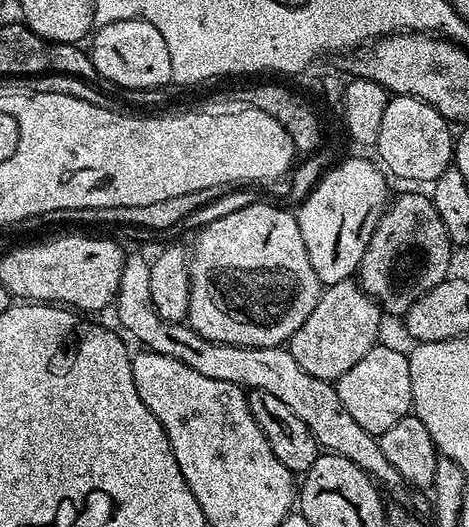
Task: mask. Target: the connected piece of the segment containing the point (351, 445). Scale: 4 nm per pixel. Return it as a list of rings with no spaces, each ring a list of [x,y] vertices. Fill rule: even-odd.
[[[132,255],[126,258],[121,271],[119,292],[113,302],[113,310],[115,309],[116,315],[119,316],[120,323],[143,344],[140,346],[144,350],[169,355],[173,359],[193,367],[193,371],[201,371],[201,375],[205,375],[209,379],[221,379],[221,383],[239,385],[244,391],[264,389],[269,395],[277,395],[277,399],[281,399],[281,403],[286,403],[293,410],[293,415],[297,415],[297,419],[301,419],[301,423],[305,423],[305,427],[309,427],[320,450],[336,453],[357,463],[357,467],[364,469],[380,486],[388,485],[389,488],[395,489],[404,484],[401,475],[397,475],[397,467],[393,467],[393,463],[389,463],[389,459],[385,459],[385,451],[381,451],[378,436],[365,431],[365,427],[361,427],[355,422],[353,415],[349,415],[349,411],[345,411],[345,403],[341,403],[341,399],[335,394],[334,384],[309,375],[309,371],[305,371],[305,367],[301,367],[301,363],[297,363],[297,359],[293,359],[290,348],[283,345],[274,345],[273,347],[218,345],[215,341],[197,335],[197,331],[193,331],[186,323],[161,319],[161,315],[157,315],[157,311],[153,307],[153,299],[149,295],[149,279],[145,275],[148,265],[148,258],[132,257]]]

